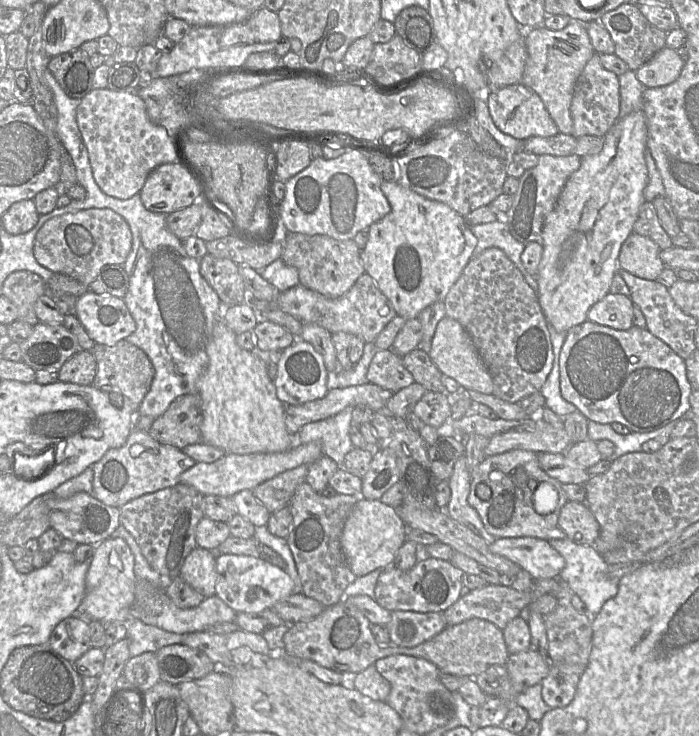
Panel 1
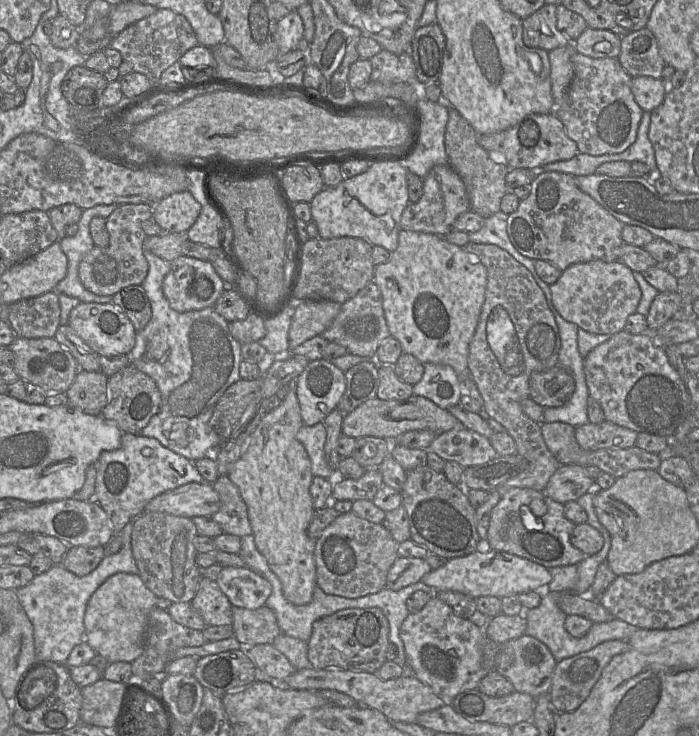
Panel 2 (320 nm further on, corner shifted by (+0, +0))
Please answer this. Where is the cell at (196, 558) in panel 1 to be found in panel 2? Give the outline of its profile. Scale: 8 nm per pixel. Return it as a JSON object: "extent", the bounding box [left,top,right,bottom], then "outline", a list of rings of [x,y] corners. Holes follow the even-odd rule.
{"extent":[190,577,232,626],"outline":[[[201,577],[195,596],[190,602],[193,609],[203,618],[206,626],[232,625],[232,604],[221,591],[216,581]]]}

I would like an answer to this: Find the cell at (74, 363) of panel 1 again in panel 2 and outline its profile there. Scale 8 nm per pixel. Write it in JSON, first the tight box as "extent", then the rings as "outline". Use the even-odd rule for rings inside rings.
{"extent":[66,369,109,415],"outline":[[[79,369],[66,395],[70,406],[90,415],[101,415],[109,400],[108,376],[101,371]]]}

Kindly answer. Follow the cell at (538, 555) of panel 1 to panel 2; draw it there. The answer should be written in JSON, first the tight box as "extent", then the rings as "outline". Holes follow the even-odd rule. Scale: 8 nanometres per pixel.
{"extent":[421,549,551,599],"outline":[[[490,549],[487,552],[475,551],[466,556],[451,558],[446,563],[425,574],[421,581],[436,591],[451,590],[477,599],[494,596],[499,599],[530,591],[544,591],[551,582],[550,571],[528,559],[506,552]]]}

